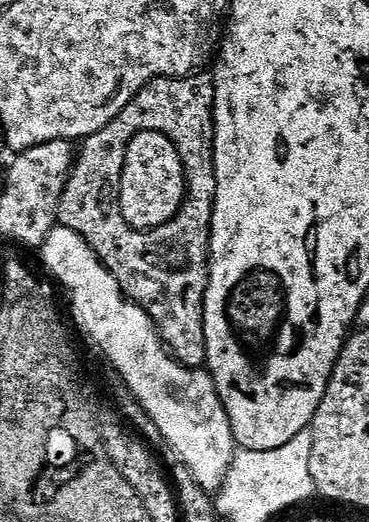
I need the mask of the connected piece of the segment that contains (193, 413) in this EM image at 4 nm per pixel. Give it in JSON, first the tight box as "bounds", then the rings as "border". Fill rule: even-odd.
{"bounds":[39,225,235,492],"border":[[[56,225],[47,236],[39,253],[45,266],[57,277],[56,285],[69,293],[69,302],[73,305],[73,318],[81,325],[81,330],[105,353],[105,358],[117,369],[125,386],[137,397],[139,405],[145,409],[153,426],[165,437],[165,442],[174,450],[176,461],[181,462],[191,472],[191,476],[207,492],[217,492],[225,483],[235,453],[233,429],[225,406],[213,383],[212,374],[201,368],[182,366],[178,359],[169,353],[166,343],[162,342],[156,324],[150,320],[148,312],[136,306],[119,288],[111,272],[97,259],[95,251],[75,232],[66,226]]]}

